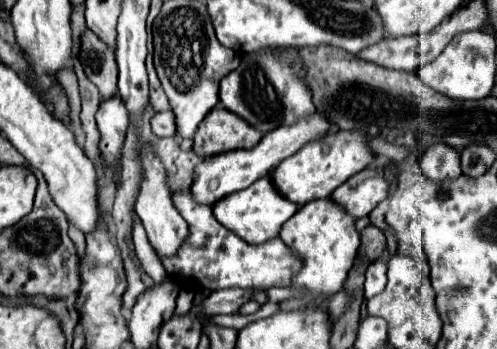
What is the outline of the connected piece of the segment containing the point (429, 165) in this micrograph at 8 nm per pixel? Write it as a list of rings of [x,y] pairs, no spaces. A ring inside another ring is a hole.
[[[432,146],[420,158],[422,172],[438,182],[446,178],[458,178],[460,172],[460,154],[450,146]]]

